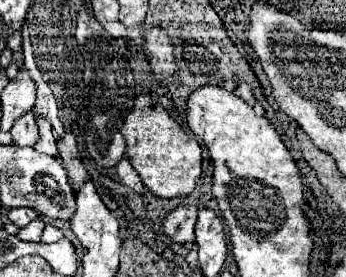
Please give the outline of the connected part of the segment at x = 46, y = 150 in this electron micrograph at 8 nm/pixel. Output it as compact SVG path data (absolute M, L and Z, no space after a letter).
M37 116L37 124L39 124L39 140L37 144L33 146L37 152L43 152L43 154L49 154L49 156L57 156L57 140L53 136L53 130L51 130L51 124Z

